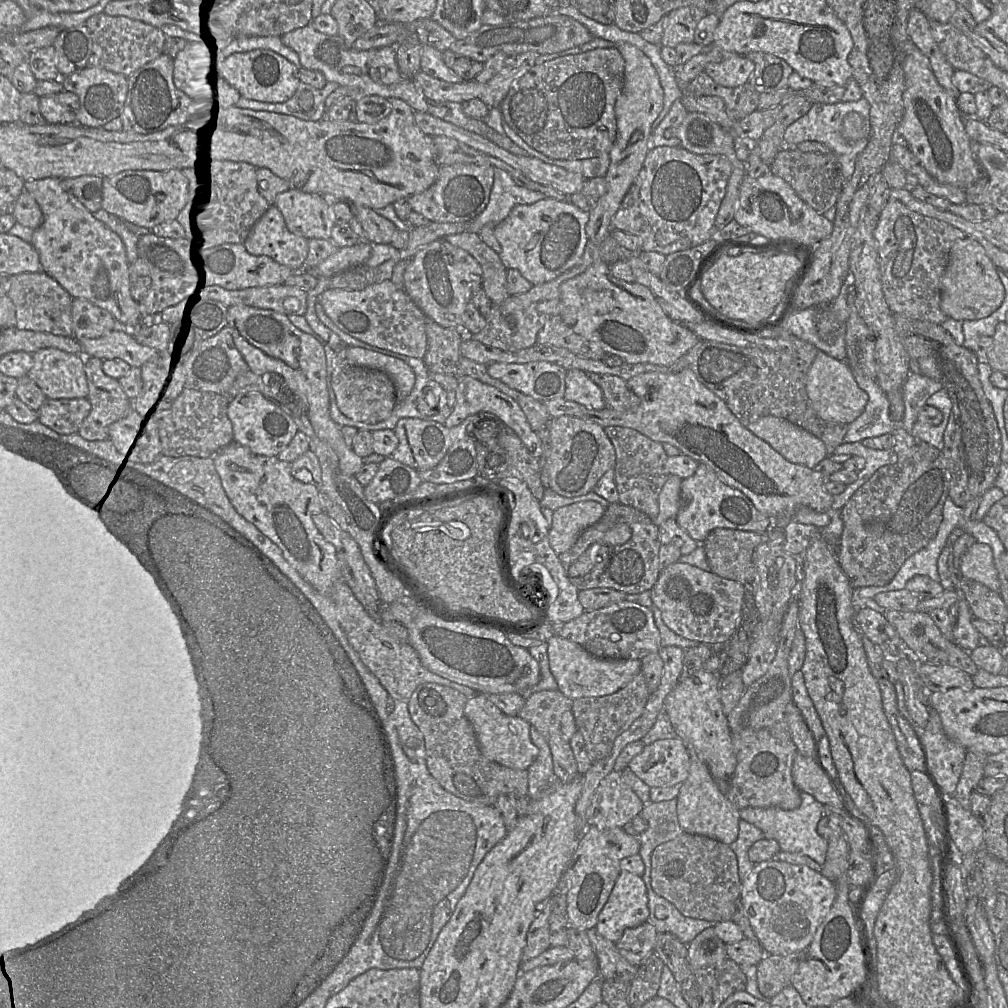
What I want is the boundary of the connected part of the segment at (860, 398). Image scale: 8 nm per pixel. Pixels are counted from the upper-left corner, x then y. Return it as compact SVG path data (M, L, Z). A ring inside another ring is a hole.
M818 351L806 376L806 392L816 413L824 420L850 424L864 411L868 394L857 384L850 366Z

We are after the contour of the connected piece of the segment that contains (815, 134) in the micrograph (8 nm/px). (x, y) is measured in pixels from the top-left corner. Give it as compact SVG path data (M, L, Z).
M864 97L853 102L813 104L807 114L786 128L783 149L797 148L804 141L817 141L826 145L835 155L839 172L846 181L855 170L857 156L868 144L870 129L870 104Z

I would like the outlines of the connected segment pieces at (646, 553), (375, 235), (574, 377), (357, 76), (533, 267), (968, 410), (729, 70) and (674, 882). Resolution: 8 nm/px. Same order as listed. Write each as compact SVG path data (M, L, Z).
M621 503L610 504L599 522L584 530L568 551L558 555L567 575L571 564L591 544L602 538L608 530L617 524L629 525L632 530L631 538L621 545L603 545L599 550L597 563L589 573L578 577L568 577L579 591L592 588L611 588L625 594L640 594L651 590L657 582L660 574L659 550L661 546L658 527L653 523L653 520L639 510Z
M352 206L353 215L366 233L367 240L376 244L389 244L397 228L393 222L364 206Z
M579 369L567 370L564 398L589 409L601 410L606 407L601 388Z
M312 25L295 29L281 37L282 43L294 50L298 56L301 66L307 70L320 71L327 82L335 82L339 86L346 87L348 94L354 102L366 96L377 95L386 99L399 98L404 100L414 112L428 112L428 100L422 90L415 84L414 79L402 78L398 83L384 85L374 82L369 76L368 61L373 57L378 49L366 51L347 48L342 38L337 34L329 36L318 32Z
M545 197L533 204L516 205L494 229L494 235L501 246L499 258L507 269L519 271L532 285L552 281L581 261L588 242L585 231L588 219L588 212L579 209L567 200L559 201Z
M894 313L896 333L909 356L911 372L940 382L952 402L941 450L949 475L949 498L959 507L981 497L995 486L1001 461L1001 434L993 408L979 379L978 359L972 350L958 345L941 325Z
M728 54L721 62L710 62L705 73L718 85L735 88L749 82L755 70L755 64L746 56Z
M683 833L652 852L651 886L684 916L718 923L732 920L742 882L736 854L729 845L706 836Z

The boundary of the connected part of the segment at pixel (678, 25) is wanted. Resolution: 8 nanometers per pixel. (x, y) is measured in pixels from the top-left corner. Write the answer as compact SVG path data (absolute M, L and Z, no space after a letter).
M693 6L671 11L663 21L661 46L675 48L681 43L694 42L695 30L699 21L708 13Z

